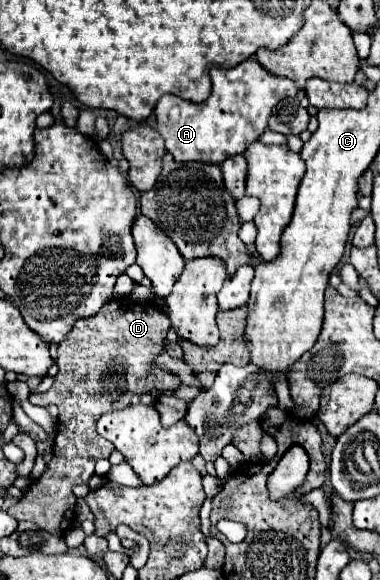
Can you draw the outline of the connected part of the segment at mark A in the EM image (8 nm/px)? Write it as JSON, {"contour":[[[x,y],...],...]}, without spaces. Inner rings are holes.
{"contour":[[[247,59],[233,69],[213,67],[211,81],[213,91],[205,103],[195,105],[175,95],[165,95],[155,109],[157,131],[165,139],[165,147],[173,159],[177,159],[177,163],[201,161],[221,165],[225,159],[245,153],[247,145],[259,139],[259,135],[265,131],[273,107],[285,97],[299,95],[293,81],[271,75],[253,59]]]}

